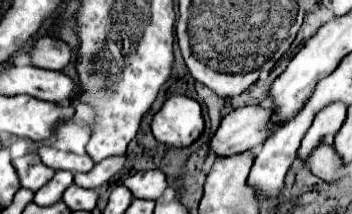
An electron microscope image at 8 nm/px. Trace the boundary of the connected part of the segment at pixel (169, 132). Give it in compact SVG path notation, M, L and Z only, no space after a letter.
M185 95L169 97L155 113L151 131L159 143L169 147L189 147L203 133L201 105Z

